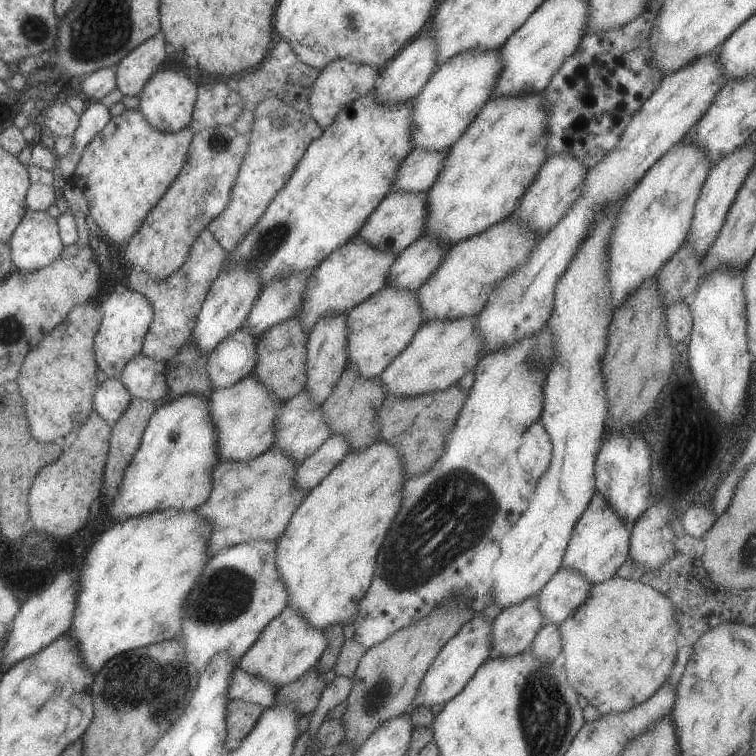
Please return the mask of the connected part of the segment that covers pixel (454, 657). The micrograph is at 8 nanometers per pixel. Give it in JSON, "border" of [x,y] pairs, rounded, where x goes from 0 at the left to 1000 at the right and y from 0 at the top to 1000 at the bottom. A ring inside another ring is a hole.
{"border":[[[630,812],[585,856],[558,898],[541,944],[553,935],[590,931],[616,907],[630,888],[646,873],[652,858],[652,820]]]}

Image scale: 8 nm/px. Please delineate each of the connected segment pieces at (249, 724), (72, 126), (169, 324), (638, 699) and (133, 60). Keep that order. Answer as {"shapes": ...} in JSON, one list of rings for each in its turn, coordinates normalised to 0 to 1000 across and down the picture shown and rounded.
{"shapes":[[[[320,925],[304,926],[300,934],[302,974],[298,984],[303,993],[317,989],[320,980],[331,971],[348,939],[348,934]]],[[[70,136],[58,146],[52,167],[67,180],[97,180],[103,169],[107,152],[101,151],[89,138]]],[[[272,300],[254,324],[246,347],[217,370],[208,372],[187,354],[175,353],[172,377],[165,380],[192,389],[204,409],[204,418],[196,439],[190,446],[189,463],[193,471],[213,478],[224,478],[255,444],[261,418],[272,397],[280,374],[288,368],[303,336],[291,325],[288,316]]],[[[816,759],[807,765],[807,767],[784,772],[779,780],[779,790],[775,792],[775,796],[766,802],[739,829],[745,847],[741,874],[747,881],[751,902],[759,907],[759,913],[767,921],[772,921],[783,934],[788,934],[796,946],[807,943],[817,944],[856,927],[882,901],[889,884],[892,884],[892,876],[894,876],[898,860],[897,841],[901,837],[901,828],[898,827],[896,810],[889,794],[856,772],[823,765]]],[[[197,50],[168,71],[153,87],[155,118],[163,126],[185,127],[190,112],[213,91],[222,74],[214,53]]]]}

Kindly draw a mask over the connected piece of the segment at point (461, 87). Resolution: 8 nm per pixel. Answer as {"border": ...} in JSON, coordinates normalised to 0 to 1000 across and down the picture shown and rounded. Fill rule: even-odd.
{"border":[[[664,62],[619,65],[602,71],[578,90],[558,115],[558,122],[548,131],[542,172],[549,194],[575,200],[593,198],[597,190],[616,175],[623,161],[649,131],[659,111],[665,91],[661,63]]]}

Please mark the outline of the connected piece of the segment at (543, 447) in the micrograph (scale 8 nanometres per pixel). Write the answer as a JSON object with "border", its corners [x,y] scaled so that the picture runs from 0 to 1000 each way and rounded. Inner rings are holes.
{"border":[[[716,557],[705,558],[696,567],[685,601],[693,622],[708,634],[712,635],[725,622],[731,587]]]}

